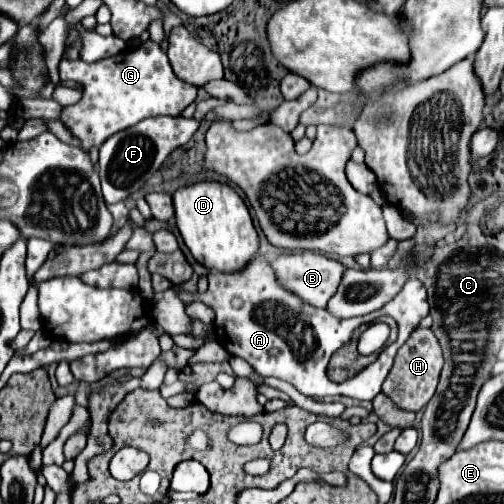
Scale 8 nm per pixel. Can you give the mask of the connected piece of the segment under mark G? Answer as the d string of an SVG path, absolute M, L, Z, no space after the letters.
M151 40L135 50L127 50L125 54L117 54L95 64L61 60L59 76L61 80L75 80L85 86L81 100L61 110L61 122L81 142L83 152L99 148L109 136L131 128L143 118L159 114L179 116L197 96L197 88L173 74L165 50Z

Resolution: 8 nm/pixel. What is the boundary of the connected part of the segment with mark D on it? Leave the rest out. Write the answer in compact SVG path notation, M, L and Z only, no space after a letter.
M197 182L193 186L179 188L173 194L173 204L181 238L201 266L233 274L241 272L257 254L257 230L245 202L231 186L221 182Z

